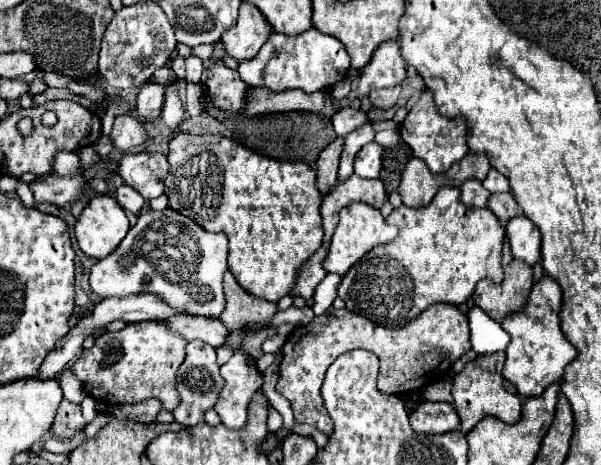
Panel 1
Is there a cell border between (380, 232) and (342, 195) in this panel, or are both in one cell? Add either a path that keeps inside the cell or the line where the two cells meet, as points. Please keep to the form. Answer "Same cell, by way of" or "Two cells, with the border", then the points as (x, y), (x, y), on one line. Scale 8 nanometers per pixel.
Two cells, with the border (328, 248), (332, 235), (338, 226), (339, 214), (342, 212), (342, 209), (355, 202), (360, 202), (380, 210)

